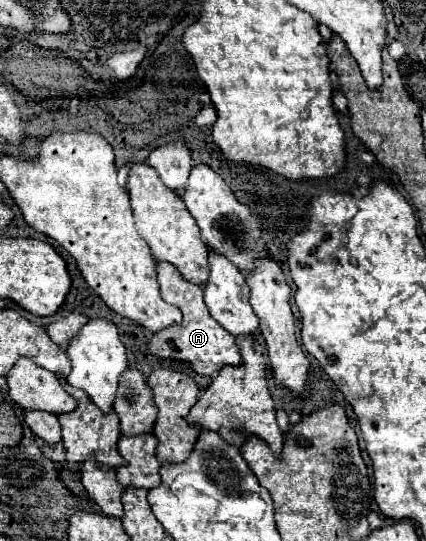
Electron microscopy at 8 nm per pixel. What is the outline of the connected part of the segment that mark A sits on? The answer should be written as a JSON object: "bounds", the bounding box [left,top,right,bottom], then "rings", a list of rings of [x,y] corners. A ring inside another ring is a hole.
{"bounds":[148,263,242,377],"rings":[[[158,263],[158,283],[160,283],[160,291],[166,295],[166,303],[178,307],[184,315],[184,321],[180,325],[174,325],[166,331],[152,335],[152,339],[148,341],[150,353],[154,353],[160,359],[190,363],[190,369],[202,377],[210,377],[218,373],[224,365],[232,365],[232,367],[242,365],[242,355],[236,345],[236,339],[212,319],[202,299],[202,289],[198,285],[192,285],[186,279],[182,279],[180,273],[174,269],[174,265],[168,263]]]}

